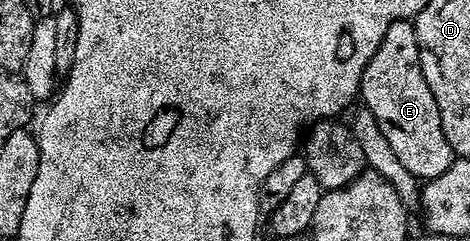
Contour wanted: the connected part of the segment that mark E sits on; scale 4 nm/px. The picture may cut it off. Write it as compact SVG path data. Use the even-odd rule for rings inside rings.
M410 21L393 23L363 73L361 102L373 112L385 140L389 140L393 152L397 152L397 158L416 179L426 180L441 176L441 172L450 168L453 151L443 131L432 83L427 83L423 75L419 54L421 47L414 25Z

